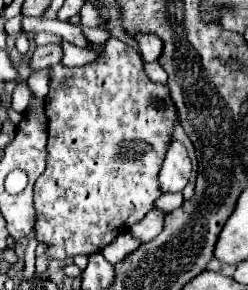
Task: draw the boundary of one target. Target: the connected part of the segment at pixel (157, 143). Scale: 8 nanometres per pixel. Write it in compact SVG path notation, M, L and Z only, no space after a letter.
M110 38L102 56L88 66L68 68L62 64L62 44L38 46L30 58L30 68L44 70L50 66L50 92L44 108L48 116L48 166L34 184L36 206L36 240L46 244L46 252L36 258L35 272L46 271L48 260L66 260L78 254L94 254L106 248L120 232L140 222L154 202L162 196L158 172L168 152L174 122L178 118L168 86L152 82L144 72L140 56L130 54L130 46Z

